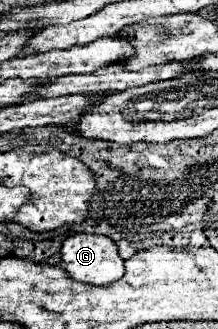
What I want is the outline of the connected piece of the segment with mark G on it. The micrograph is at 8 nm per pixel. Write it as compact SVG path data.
M73 233L63 241L61 247L61 267L73 277L75 281L83 283L93 283L93 285L107 285L117 281L123 275L123 259L117 253L117 245L97 233Z

